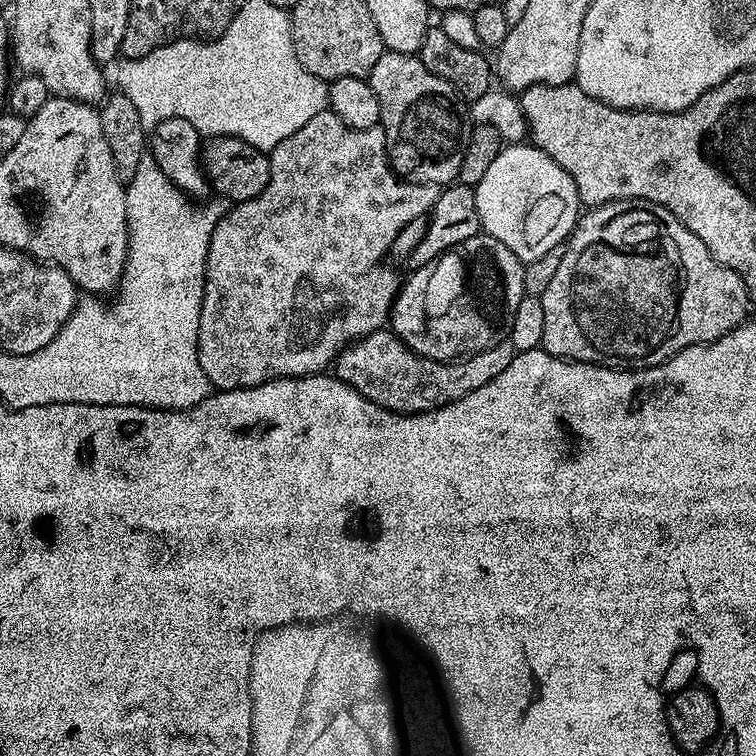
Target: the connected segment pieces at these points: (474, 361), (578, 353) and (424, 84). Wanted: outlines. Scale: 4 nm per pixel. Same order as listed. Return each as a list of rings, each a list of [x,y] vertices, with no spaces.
[[[381,330],[349,344],[334,361],[334,375],[336,379],[352,385],[370,402],[392,412],[429,412],[450,402],[458,402],[458,398],[466,398],[466,394],[478,390],[478,386],[486,386],[486,382],[498,378],[498,374],[510,366],[516,353],[511,340],[505,338],[490,350],[476,352],[467,358],[451,362],[431,360],[412,352],[395,332]]]
[[[615,200],[597,208],[587,209],[577,219],[572,235],[564,244],[562,262],[550,286],[546,286],[546,294],[539,296],[542,302],[542,347],[552,356],[563,360],[577,360],[583,364],[601,364],[604,368],[618,368],[621,370],[635,370],[638,368],[653,368],[656,364],[666,362],[674,354],[686,350],[695,344],[709,344],[722,338],[739,324],[743,324],[749,315],[750,301],[748,291],[742,278],[734,270],[722,266],[706,250],[702,238],[690,231],[685,224],[670,210],[652,204],[649,200]]]
[[[387,50],[380,55],[378,62],[374,62],[374,70],[370,70],[366,79],[378,98],[379,127],[384,129],[388,162],[393,172],[414,184],[447,186],[453,183],[460,174],[462,154],[466,154],[470,131],[470,112],[455,86],[426,70],[419,55],[407,56]]]

